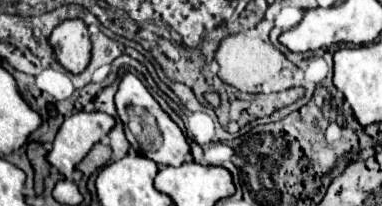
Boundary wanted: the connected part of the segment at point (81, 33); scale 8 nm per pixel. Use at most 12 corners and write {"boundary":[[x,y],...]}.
{"boundary":[[59,23],[49,43],[69,73],[91,59],[87,25]]}

